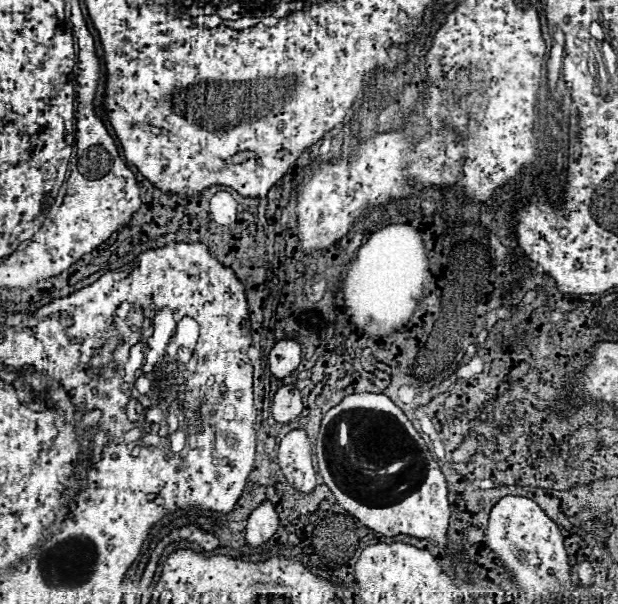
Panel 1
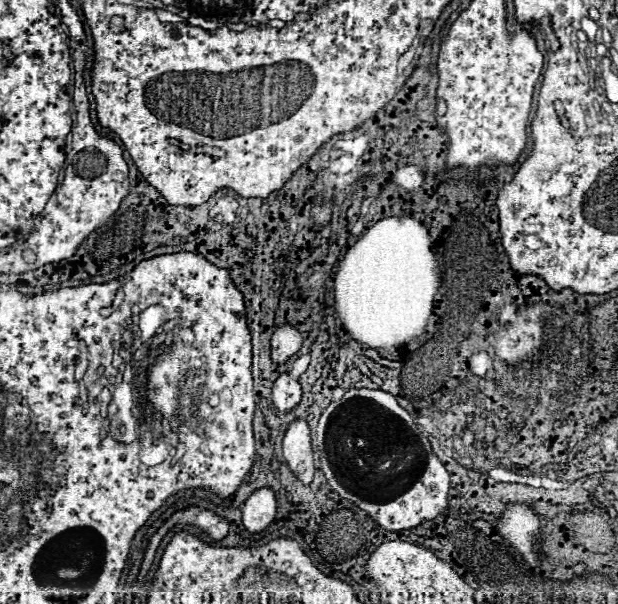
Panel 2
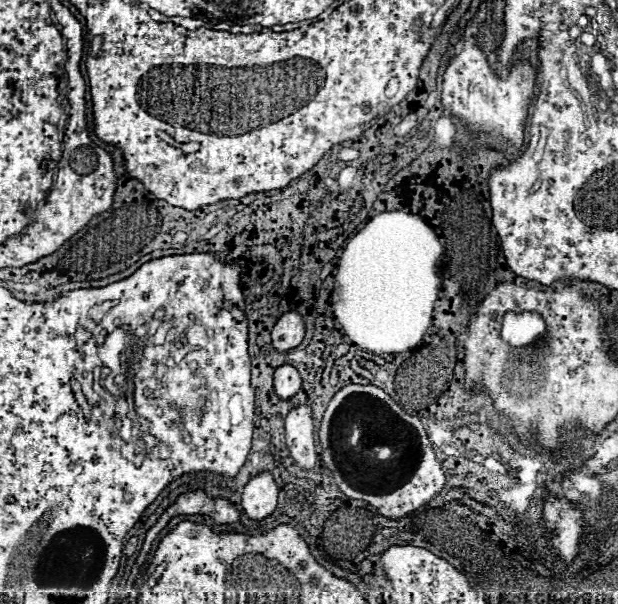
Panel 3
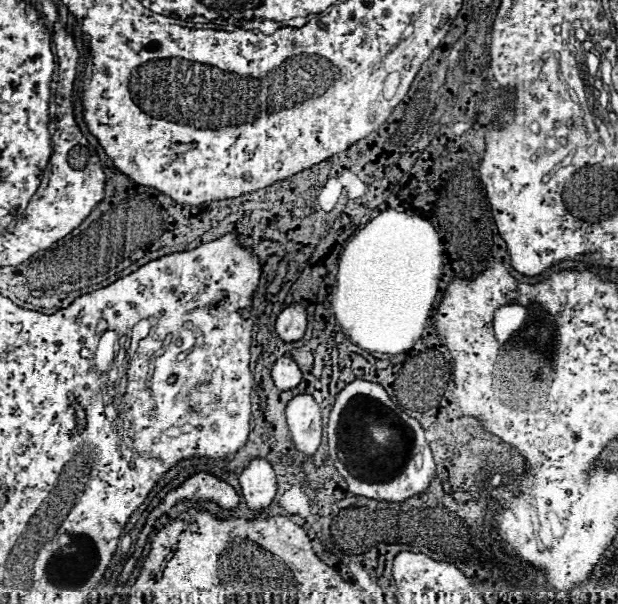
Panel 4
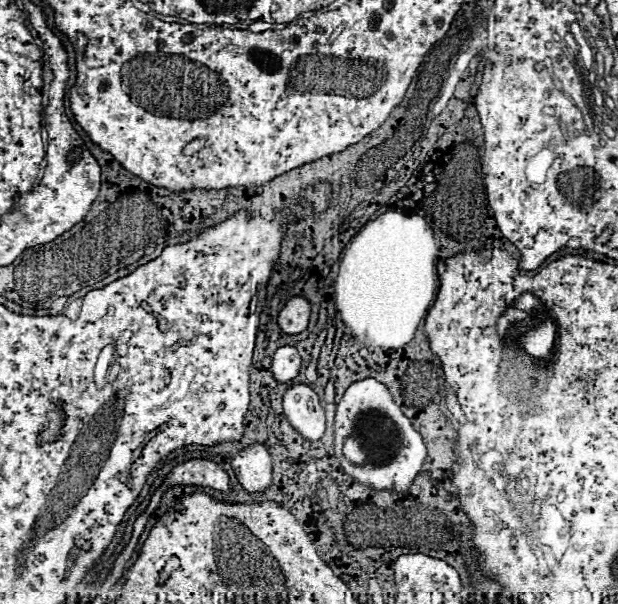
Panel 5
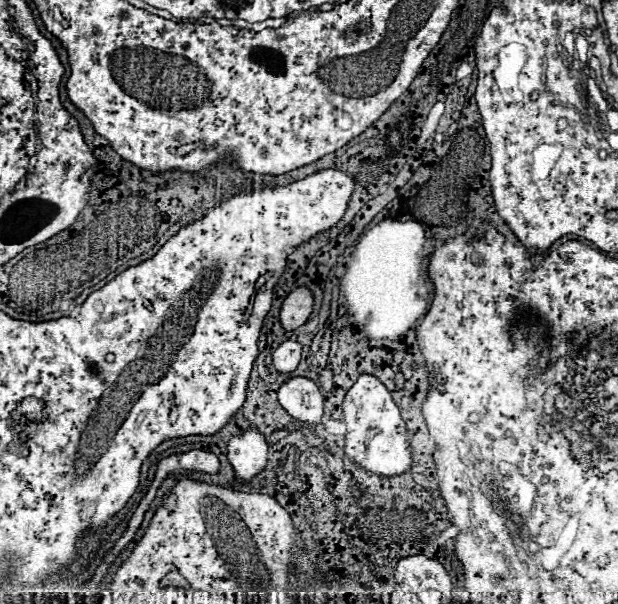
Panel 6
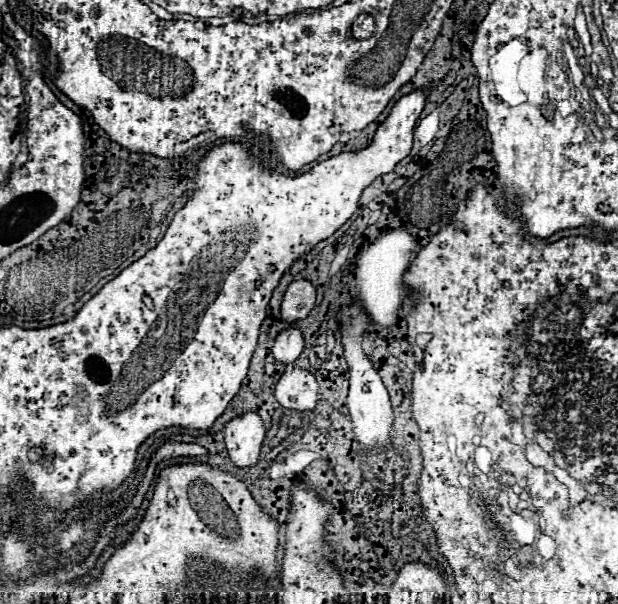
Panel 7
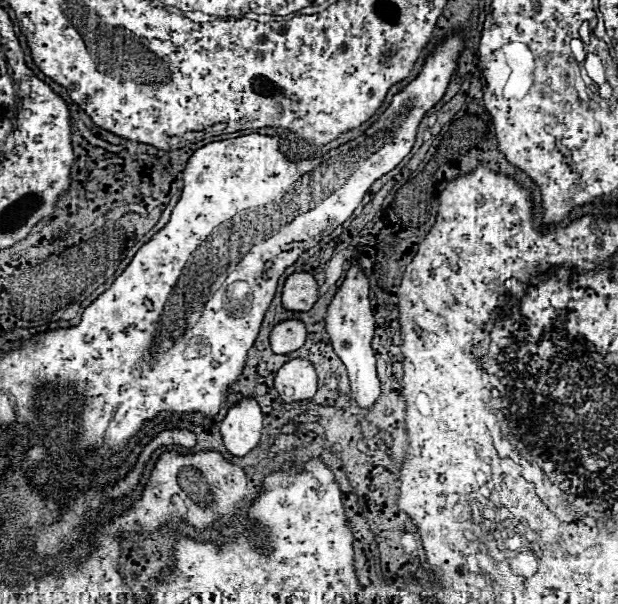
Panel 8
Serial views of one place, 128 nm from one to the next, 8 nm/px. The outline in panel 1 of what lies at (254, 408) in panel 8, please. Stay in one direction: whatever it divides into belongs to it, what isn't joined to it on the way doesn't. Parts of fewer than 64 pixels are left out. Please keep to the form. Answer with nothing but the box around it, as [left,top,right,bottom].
[246,502,280,548]

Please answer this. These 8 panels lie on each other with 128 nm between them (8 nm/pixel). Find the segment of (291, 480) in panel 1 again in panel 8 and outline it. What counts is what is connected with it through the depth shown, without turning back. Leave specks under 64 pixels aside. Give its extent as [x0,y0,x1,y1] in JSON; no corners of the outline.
[274,358,318,404]

